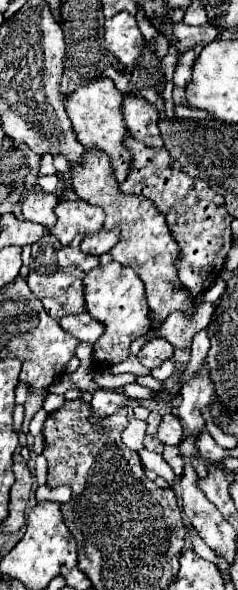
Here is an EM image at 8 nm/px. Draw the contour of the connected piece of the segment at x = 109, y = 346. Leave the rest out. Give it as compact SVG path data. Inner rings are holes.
M111 262L107 266L93 268L83 278L83 288L85 288L85 302L89 308L89 314L105 326L103 338L99 338L93 344L93 366L105 368L127 360L131 354L129 352L131 342L143 336L145 332L149 332L153 326L141 278L135 274L135 270L121 266L119 262Z

